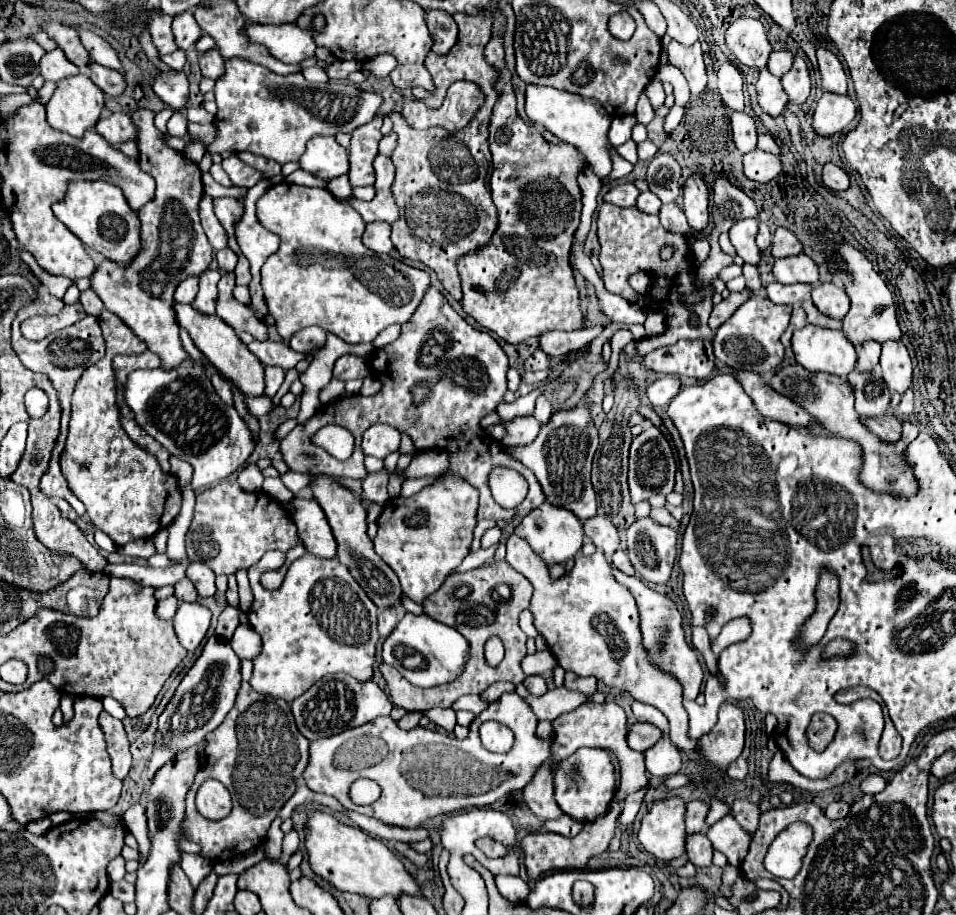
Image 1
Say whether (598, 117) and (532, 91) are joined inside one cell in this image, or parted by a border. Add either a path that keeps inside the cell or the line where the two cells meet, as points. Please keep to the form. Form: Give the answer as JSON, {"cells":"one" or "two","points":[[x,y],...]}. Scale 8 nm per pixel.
{"cells":"one","points":[[565,118]]}

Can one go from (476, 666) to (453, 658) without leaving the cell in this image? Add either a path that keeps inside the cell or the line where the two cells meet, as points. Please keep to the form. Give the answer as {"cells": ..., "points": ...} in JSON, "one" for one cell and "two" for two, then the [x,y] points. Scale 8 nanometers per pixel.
{"cells":"two","points":[[445,685],[454,682],[462,674],[466,662],[469,660],[470,643],[458,631]]}

